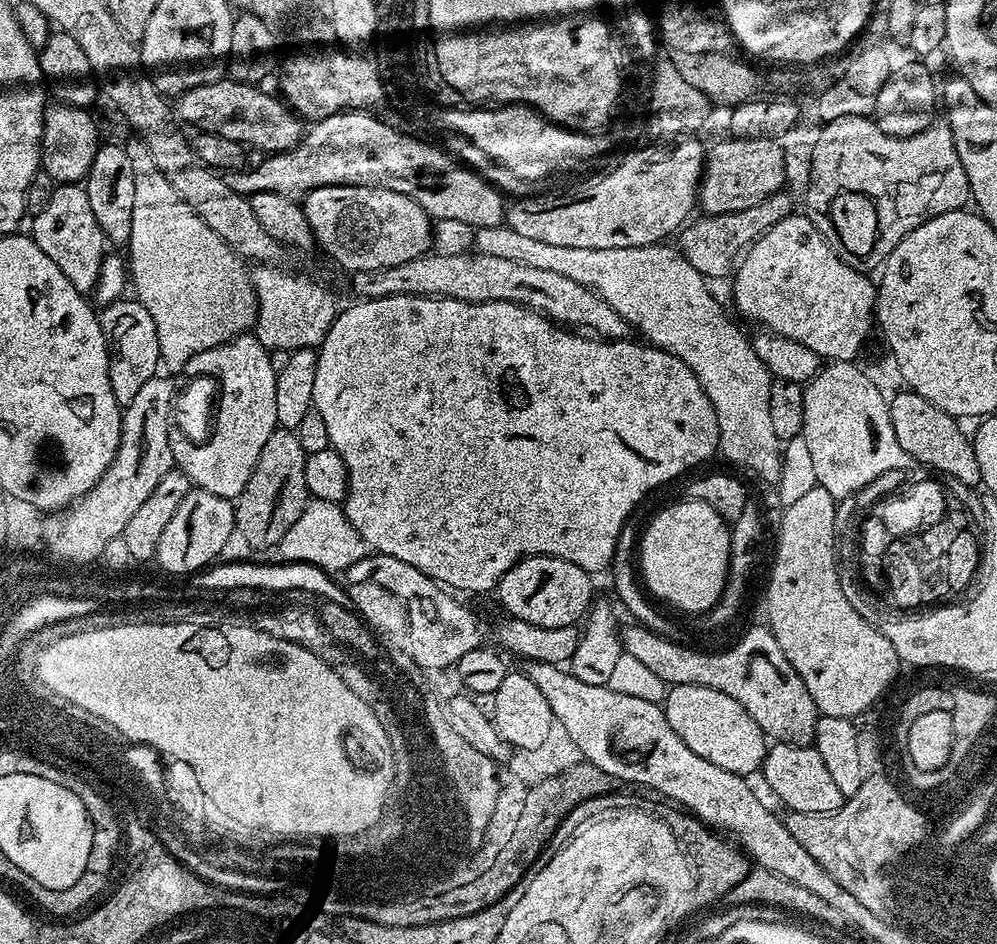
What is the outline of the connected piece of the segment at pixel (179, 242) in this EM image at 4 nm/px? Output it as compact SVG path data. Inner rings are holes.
M129 147L128 157L134 170L134 218L126 245L130 284L132 288L136 287L135 299L146 306L150 318L154 318L163 371L180 374L194 354L202 354L202 350L210 350L236 336L245 335L253 327L257 308L255 290L245 261L233 252L229 244L222 242L222 238L218 238L218 234L214 234L214 230L210 230L210 226L206 226L190 206L180 201L178 194L174 194L174 186L170 186L170 182L162 178L158 166L154 166L147 148Z

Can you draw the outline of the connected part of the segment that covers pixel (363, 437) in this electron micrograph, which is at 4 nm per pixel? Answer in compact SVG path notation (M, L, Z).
M383 296L373 300L357 299L348 309L341 311L336 320L329 328L325 340L318 347L317 369L314 375L313 405L322 414L326 422L326 430L330 433L330 446L342 458L342 462L348 471L348 494L342 501L344 513L348 516L350 526L358 530L358 534L365 542L365 545L373 553L398 558L418 570L422 570L431 580L435 580L441 586L460 592L488 592L499 585L500 579L520 560L527 556L557 556L566 562L574 562L582 570L589 574L597 574L604 567L606 569L613 563L615 558L616 540L625 523L630 520L631 512L640 504L640 499L647 492L660 488L663 484L671 482L675 476L704 464L712 455L717 455L720 446L720 427L718 418L714 414L714 406L708 395L702 390L694 370L686 366L686 362L679 360L674 354L664 352L660 348L654 348L647 342L631 344L631 339L623 340L602 340L591 334L581 334L576 330L569 330L567 327L554 324L540 313L525 308L523 304L511 304L505 300L491 300L481 304L471 304L461 300L442 300L438 296Z

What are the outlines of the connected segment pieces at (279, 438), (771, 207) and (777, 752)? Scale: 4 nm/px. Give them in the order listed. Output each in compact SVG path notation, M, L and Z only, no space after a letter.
M277 426L270 438L266 438L262 454L258 454L258 462L250 474L250 482L246 482L242 494L234 501L237 537L241 536L252 548L275 549L286 530L295 528L310 499L306 486L307 461L302 442L298 442L295 431Z
M784 190L776 192L769 200L764 200L758 206L750 206L741 212L727 212L717 216L704 214L701 215L701 220L693 219L679 233L680 253L687 258L690 266L694 266L694 270L698 270L698 274L702 274L709 281L715 282L719 276L727 277L733 271L741 253L747 250L763 232L770 230L770 226L782 222L782 218L793 215L792 200L786 193Z
M773 743L764 755L763 776L769 790L785 804L788 812L826 815L836 813L846 801L842 790L830 779L822 754L818 754L815 746Z

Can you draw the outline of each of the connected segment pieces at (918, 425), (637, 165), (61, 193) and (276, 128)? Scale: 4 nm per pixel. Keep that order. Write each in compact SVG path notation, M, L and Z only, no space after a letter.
M903 390L896 397L891 397L889 403L890 418L897 435L898 443L910 454L917 465L925 464L928 468L933 468L936 472L941 472L948 480L957 479L958 482L976 486L981 483L980 471L978 470L978 458L972 449L972 442L969 433L964 433L959 428L957 417L946 414L938 406L934 406L926 398L922 398L917 392Z
M696 134L677 135L673 144L652 144L641 152L632 152L617 168L569 196L544 196L539 200L539 195L533 194L513 199L506 208L507 227L550 242L550 246L583 246L585 250L667 241L668 235L693 215L692 207L698 204L706 163L706 144L704 148L699 138Z
M83 183L56 184L50 202L37 216L31 217L32 241L70 278L74 290L85 294L95 293L99 280L99 271L106 255L106 241L98 226L98 218L94 218L94 210L90 207L90 198L86 198Z
M231 78L194 86L175 97L174 116L185 125L193 124L200 132L230 138L249 149L261 148L261 153L264 154L289 152L293 146L299 144L306 131L305 125L301 117L279 95L267 96L262 89L264 88L255 84L236 83Z

